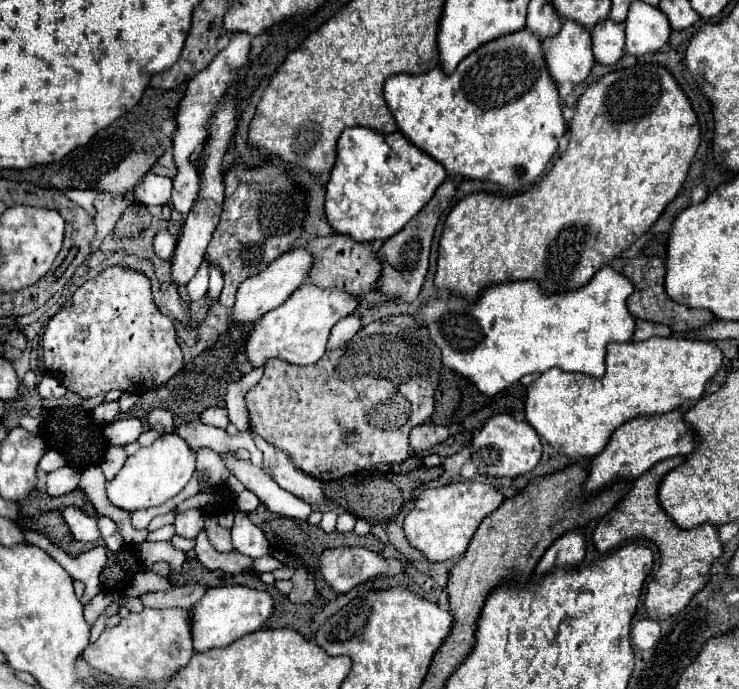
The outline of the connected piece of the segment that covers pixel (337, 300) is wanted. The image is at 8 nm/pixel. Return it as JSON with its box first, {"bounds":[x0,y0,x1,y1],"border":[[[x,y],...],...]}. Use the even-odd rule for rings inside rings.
{"bounds":[247,283,359,367],"border":[[[305,283],[297,291],[293,291],[283,305],[265,313],[263,319],[255,323],[247,339],[247,355],[255,363],[255,367],[265,365],[265,361],[271,357],[279,357],[295,365],[317,363],[327,349],[327,341],[333,325],[339,319],[353,315],[357,307],[359,301],[355,299],[355,295],[351,295],[345,289],[335,289],[335,287],[321,289],[317,285]]]}

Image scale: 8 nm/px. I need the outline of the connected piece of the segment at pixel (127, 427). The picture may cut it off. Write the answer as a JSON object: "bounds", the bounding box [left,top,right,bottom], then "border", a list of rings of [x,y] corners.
{"bounds":[105,419,143,445],"border":[[[121,419],[117,423],[111,423],[105,427],[105,437],[111,445],[125,445],[125,443],[133,443],[137,441],[137,437],[141,435],[143,425],[139,419]]]}

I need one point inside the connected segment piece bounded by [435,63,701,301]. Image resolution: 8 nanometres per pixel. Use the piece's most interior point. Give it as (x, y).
(634, 135)

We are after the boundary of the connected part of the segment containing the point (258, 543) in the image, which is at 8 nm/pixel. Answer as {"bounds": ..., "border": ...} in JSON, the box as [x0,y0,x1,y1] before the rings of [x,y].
{"bounds":[231,511,269,559],"border":[[[237,511],[237,523],[231,529],[231,537],[235,543],[235,549],[257,559],[263,555],[269,555],[269,541],[265,539],[263,531],[259,527],[255,527],[247,513]]]}

